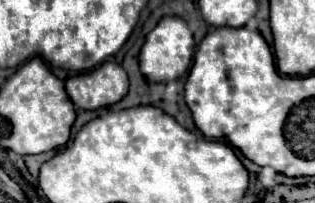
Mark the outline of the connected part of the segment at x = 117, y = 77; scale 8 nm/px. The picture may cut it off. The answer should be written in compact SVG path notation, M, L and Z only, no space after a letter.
M103 62L91 72L67 78L65 90L77 108L97 110L119 102L129 90L129 80L119 64Z

